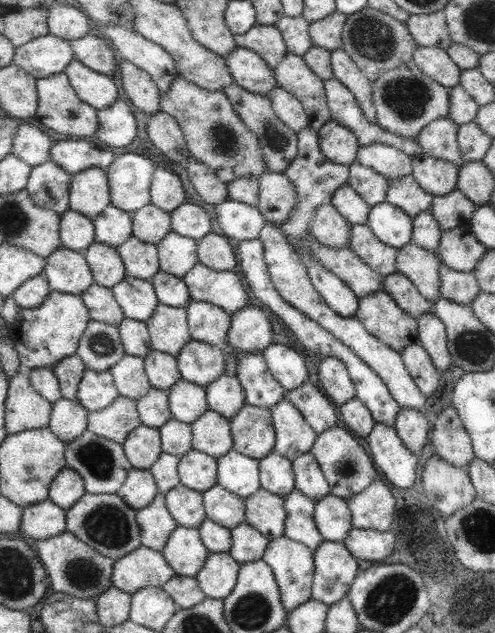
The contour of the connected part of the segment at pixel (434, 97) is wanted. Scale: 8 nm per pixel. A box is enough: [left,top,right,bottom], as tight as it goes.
[373,60,451,141]

